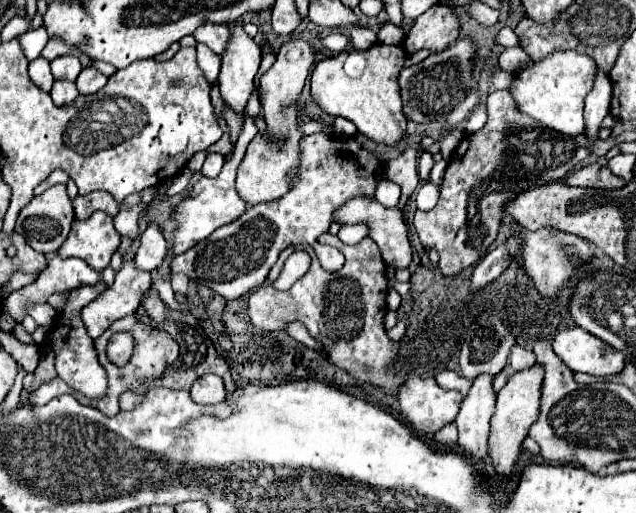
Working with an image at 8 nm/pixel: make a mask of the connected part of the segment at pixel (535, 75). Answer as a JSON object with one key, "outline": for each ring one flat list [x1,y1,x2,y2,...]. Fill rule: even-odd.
{"outline":[[555,52,543,62,535,62,531,68,517,72,511,94,519,110,545,128,551,128,563,136,583,134,583,102,595,82,595,62,585,54]]}

